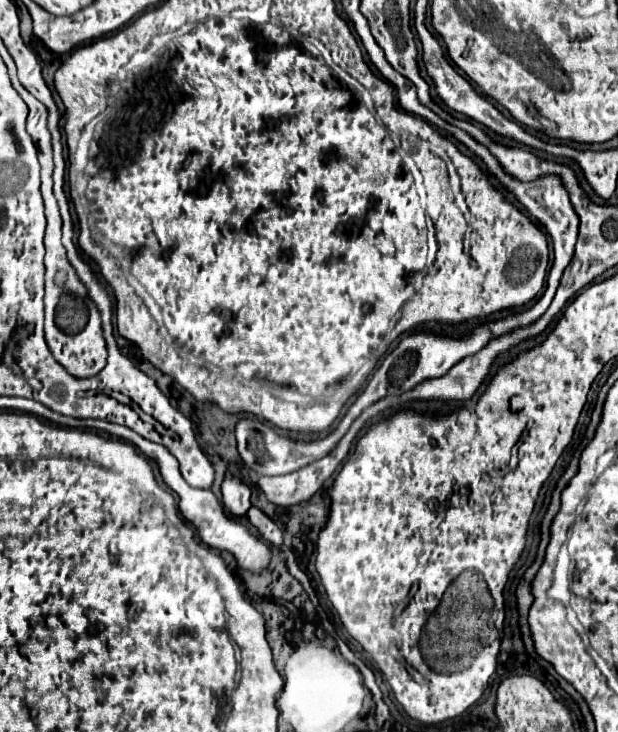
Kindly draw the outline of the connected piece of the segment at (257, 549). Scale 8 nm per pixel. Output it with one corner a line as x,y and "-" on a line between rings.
19,398
19,412
35,414
35,416
47,418
47,420
51,420
51,422
55,422
55,424
61,424
61,426
107,432
107,434
111,434
111,436
117,436
117,438
121,438
121,440
125,440
125,442
137,446
147,458
155,460
155,462
161,466
161,476
165,478
167,486
169,486
171,490
175,490
177,496
179,496
179,510
181,510
181,514
183,514
189,522
195,524
195,528
199,530
199,538
201,538
207,546
211,546
211,548
221,548
221,550
231,552
231,554
235,556
239,568
243,568
243,570
247,570
247,572
263,574
263,572
269,570
269,564
271,564
271,550
269,550
269,546
267,546
261,538
253,536
253,534
249,532
249,528
245,528
237,518
231,518
231,516
225,512
225,508
219,504
219,500
215,498
215,494
213,494
211,490
191,488
191,486
183,480
183,476
181,476
181,472
179,472
179,462
177,462
177,458
175,458
165,446
155,444
155,442
149,442
149,440
145,440
143,436
139,436
139,434
135,434
133,430
129,430
129,428
125,428
125,426
119,426
119,424
111,424
111,422
103,422
103,420
77,420
77,418
71,418
71,416
63,416
63,414
53,412
51,408
43,406
43,404
35,402
35,400
29,400
29,398

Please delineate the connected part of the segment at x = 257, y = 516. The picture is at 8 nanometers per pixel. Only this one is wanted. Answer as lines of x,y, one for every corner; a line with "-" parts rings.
251,506
251,508
247,510
247,518
249,518
249,522
259,530
259,534
263,536
263,540
267,540
267,542
273,544
273,546
281,546
283,532
279,530
279,526
277,526
263,510
259,510
257,506

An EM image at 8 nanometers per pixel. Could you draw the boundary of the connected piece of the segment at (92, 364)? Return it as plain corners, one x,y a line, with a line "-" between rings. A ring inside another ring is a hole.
45,318
45,340
55,360
59,360
61,366
77,378
95,376
105,366
107,348
101,322
95,322
91,330
87,330
85,322
83,330
73,334
69,330
59,330
51,318

